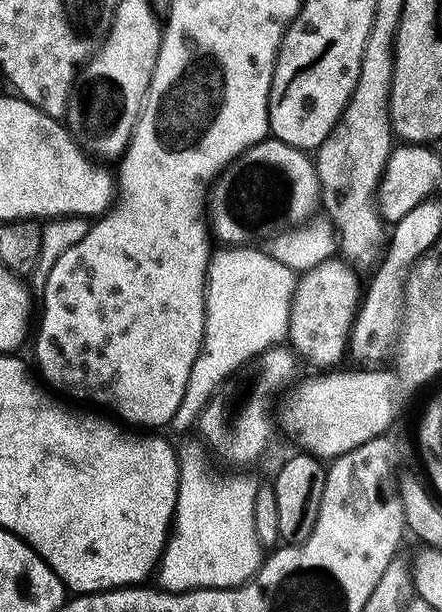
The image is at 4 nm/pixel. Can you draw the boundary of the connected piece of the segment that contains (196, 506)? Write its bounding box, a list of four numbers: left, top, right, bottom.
[157,446,265,594]

